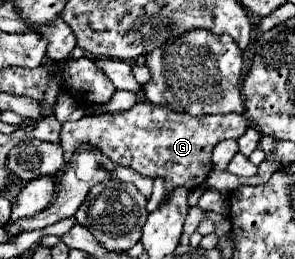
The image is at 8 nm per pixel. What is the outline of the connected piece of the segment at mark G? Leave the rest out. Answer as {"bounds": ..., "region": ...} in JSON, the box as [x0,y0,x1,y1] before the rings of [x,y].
{"bounds":[61,103,247,193],"region":[[[137,103],[127,111],[119,113],[101,113],[93,117],[83,117],[79,121],[65,121],[61,125],[61,147],[65,151],[65,161],[69,161],[71,153],[77,151],[77,145],[81,143],[91,143],[93,147],[101,149],[113,163],[125,165],[135,169],[141,175],[157,177],[161,175],[165,179],[165,193],[169,193],[175,187],[187,187],[187,189],[197,189],[209,175],[211,171],[211,151],[213,147],[223,141],[223,139],[237,139],[245,129],[247,129],[247,117],[229,113],[229,115],[189,115],[189,113],[177,113],[171,111],[163,105],[155,103]]]}

